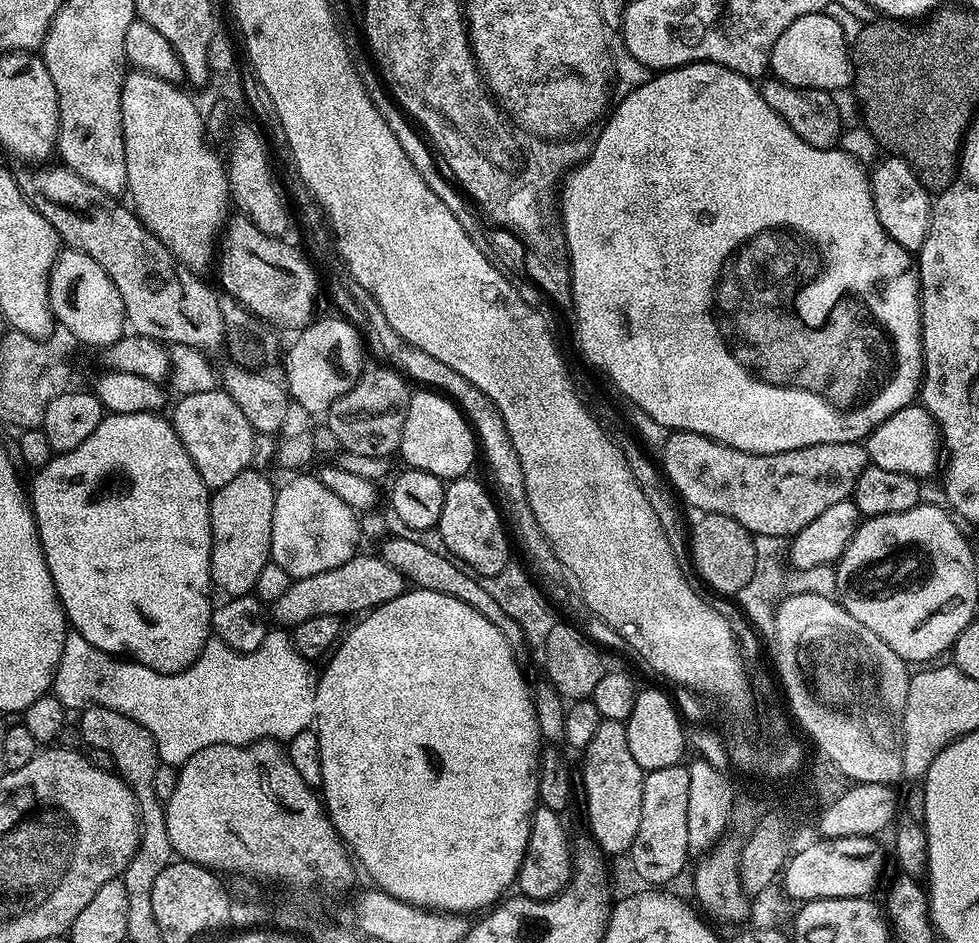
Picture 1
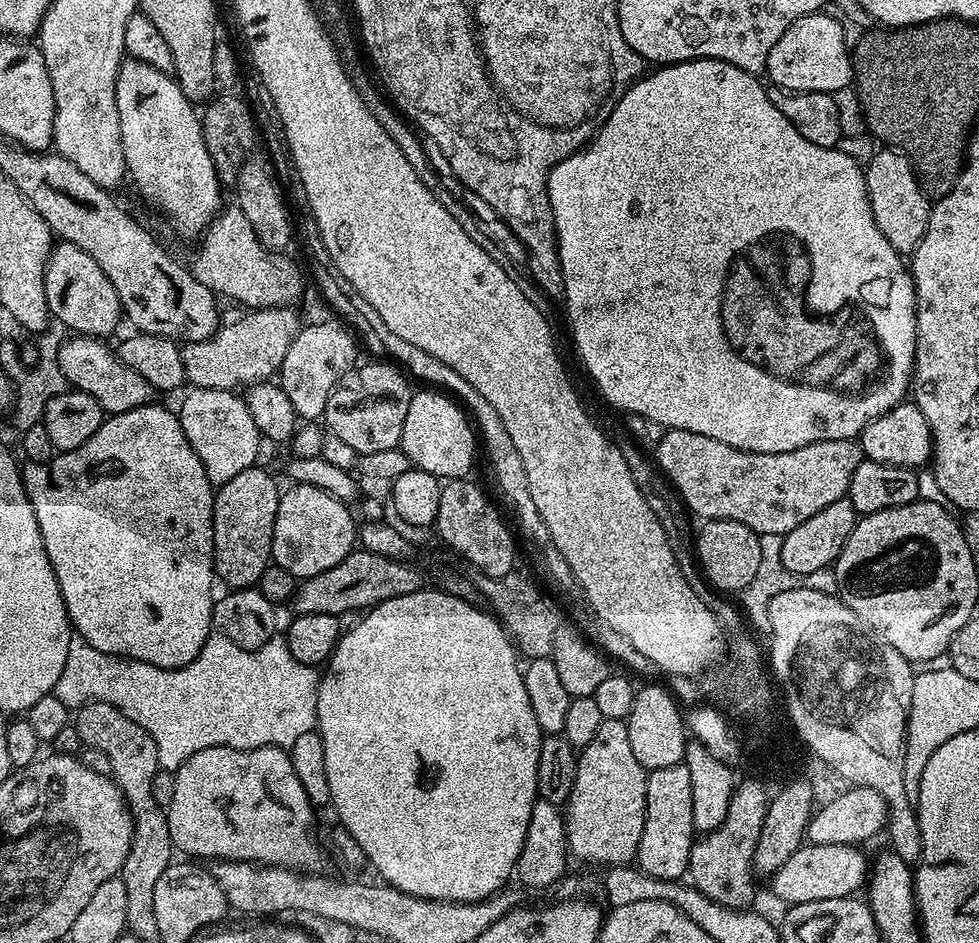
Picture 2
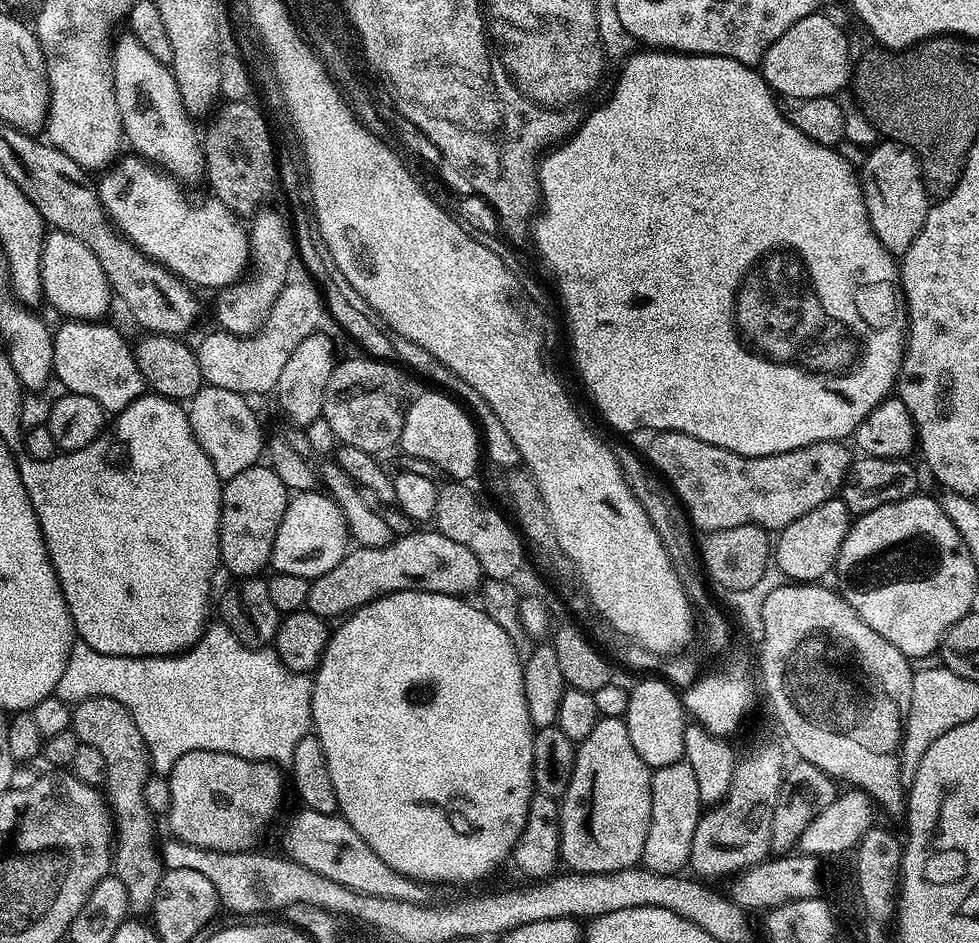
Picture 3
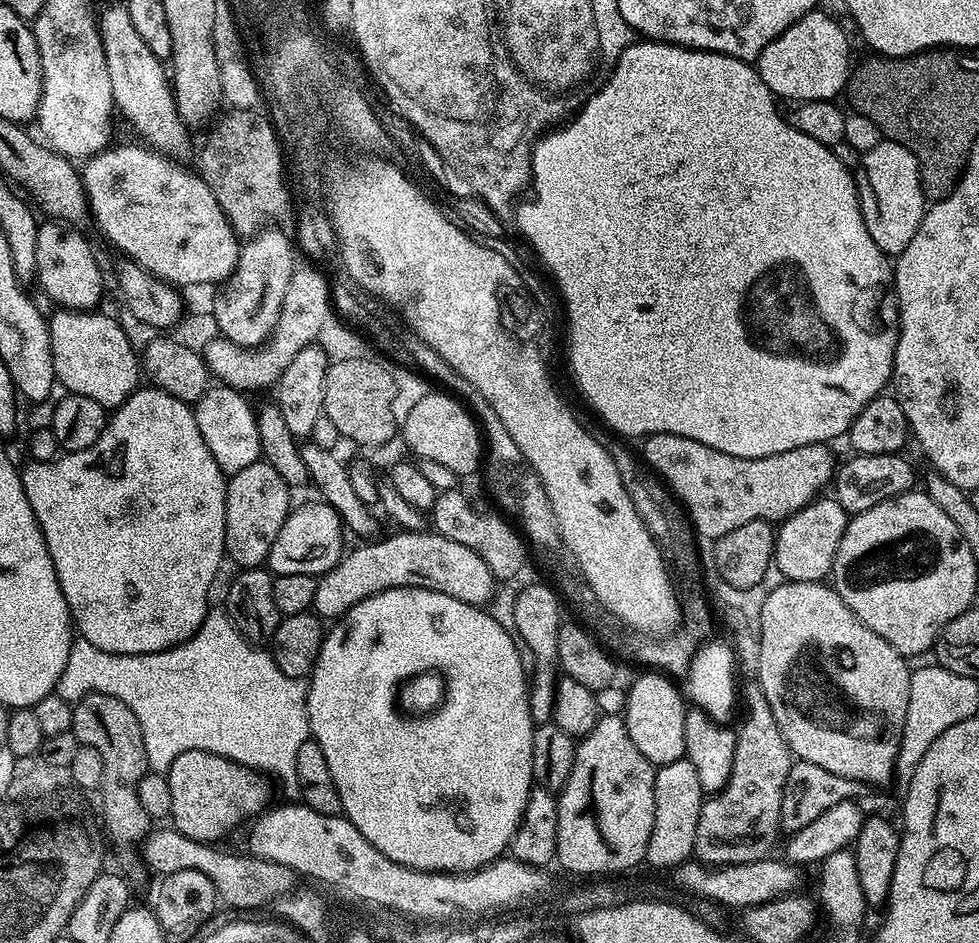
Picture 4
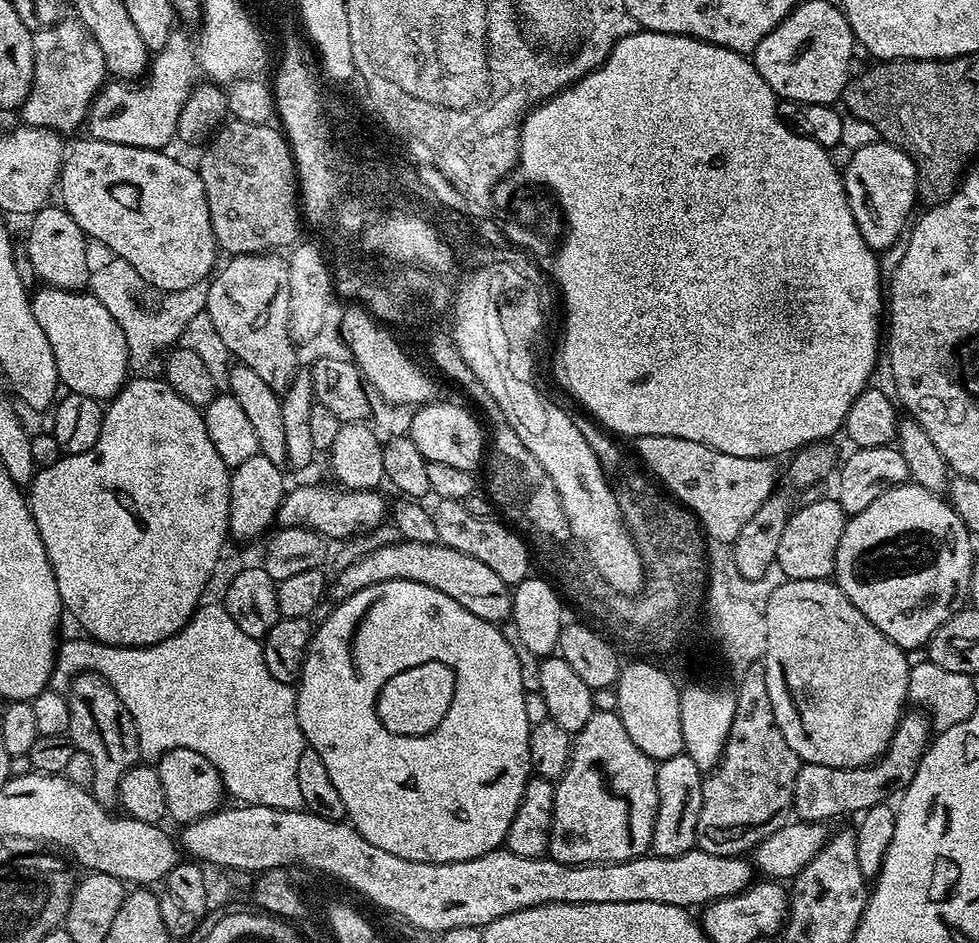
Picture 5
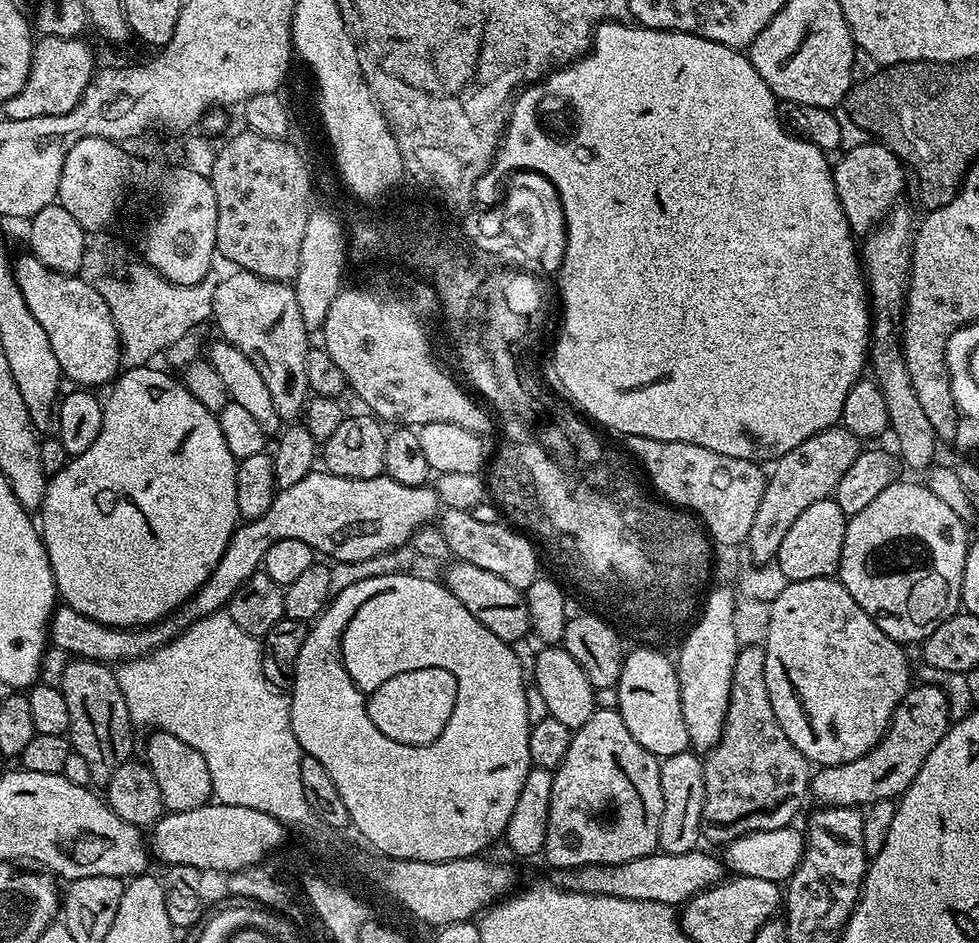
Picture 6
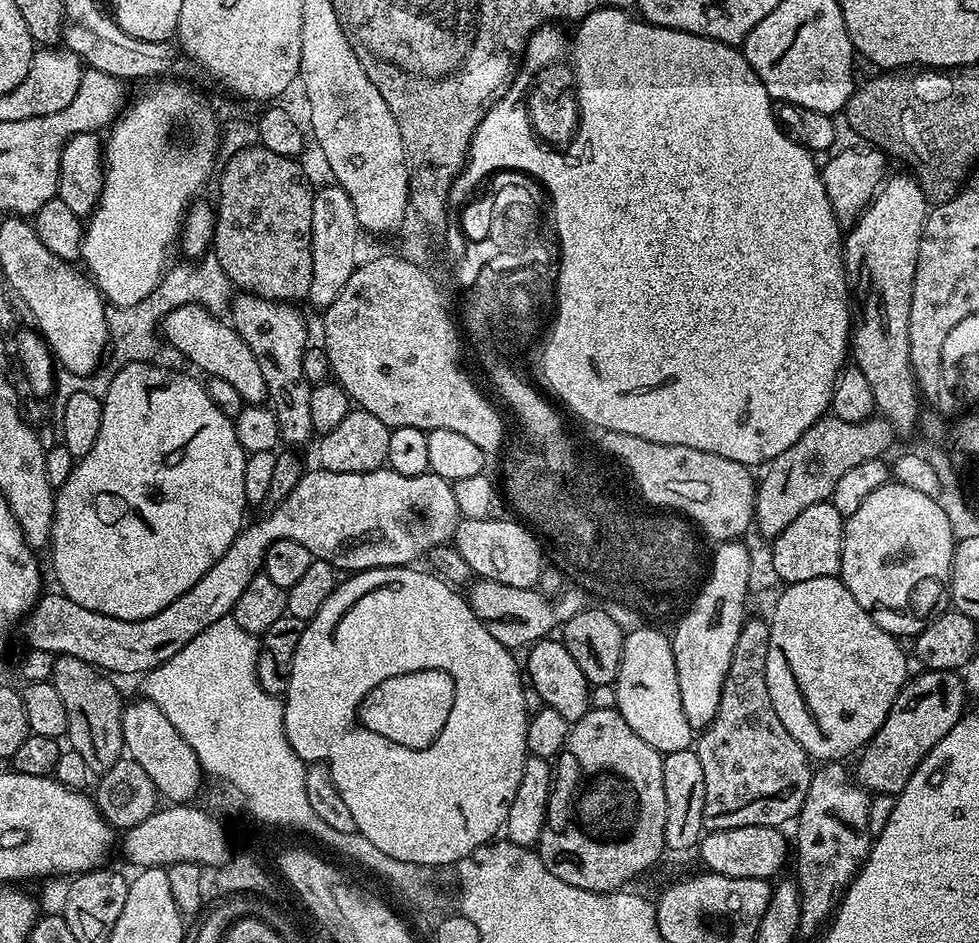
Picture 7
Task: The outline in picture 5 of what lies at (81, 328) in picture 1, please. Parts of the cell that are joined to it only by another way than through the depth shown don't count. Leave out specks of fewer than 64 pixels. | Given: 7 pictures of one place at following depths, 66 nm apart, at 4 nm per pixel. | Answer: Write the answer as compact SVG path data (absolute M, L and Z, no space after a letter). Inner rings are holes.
M45 206L31 217L28 228L28 260L49 288L84 290L89 287L88 247L84 231L62 206Z

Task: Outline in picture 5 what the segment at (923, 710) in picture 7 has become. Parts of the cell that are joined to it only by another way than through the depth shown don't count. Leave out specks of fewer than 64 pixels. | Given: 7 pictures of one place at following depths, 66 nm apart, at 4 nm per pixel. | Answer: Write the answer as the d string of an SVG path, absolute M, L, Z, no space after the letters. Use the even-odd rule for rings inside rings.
M905 711L901 715L888 749L880 755L880 759L863 768L801 763L798 778L794 782L793 813L804 822L829 822L843 812L863 814L867 808L891 801L892 795L895 797L901 790L908 788L934 732L931 720L923 711L912 711Z

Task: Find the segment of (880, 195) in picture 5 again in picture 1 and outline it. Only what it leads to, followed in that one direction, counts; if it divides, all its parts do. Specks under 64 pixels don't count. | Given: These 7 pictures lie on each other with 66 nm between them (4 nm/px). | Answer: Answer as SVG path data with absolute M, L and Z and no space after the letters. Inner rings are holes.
M885 155L870 172L870 203L876 211L881 230L894 238L895 244L905 252L919 253L930 230L933 197L924 189L914 170L901 156Z

